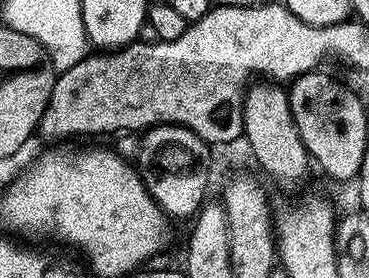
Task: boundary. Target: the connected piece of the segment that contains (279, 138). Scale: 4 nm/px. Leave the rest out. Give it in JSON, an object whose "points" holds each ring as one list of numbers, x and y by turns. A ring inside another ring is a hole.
{"points":[[257,81,245,92,243,105,244,142,249,142,257,163,277,183,297,183,311,168,309,151,303,145,301,135,291,113,289,92,273,81]]}

